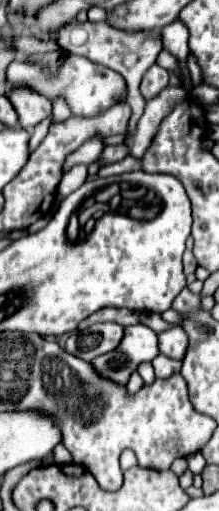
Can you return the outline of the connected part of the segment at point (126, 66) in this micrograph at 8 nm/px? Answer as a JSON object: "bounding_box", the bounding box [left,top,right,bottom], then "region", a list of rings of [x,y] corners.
{"bounding_box":[58,20,162,144],"region":[[[90,20],[84,22],[84,24],[82,22],[70,22],[70,26],[64,26],[62,32],[58,32],[58,46],[62,50],[66,50],[68,54],[86,56],[88,60],[92,60],[96,64],[102,64],[106,68],[112,68],[112,70],[116,70],[116,72],[120,72],[124,76],[124,80],[128,84],[126,102],[132,108],[132,116],[130,116],[130,122],[128,122],[124,144],[130,144],[130,138],[134,136],[136,124],[138,124],[140,116],[144,114],[144,106],[146,106],[146,100],[140,94],[138,86],[140,86],[140,80],[142,80],[144,72],[156,62],[156,58],[158,58],[158,54],[162,50],[162,34],[160,34],[160,30],[132,32],[132,30],[114,28],[108,22],[90,22]]]}

